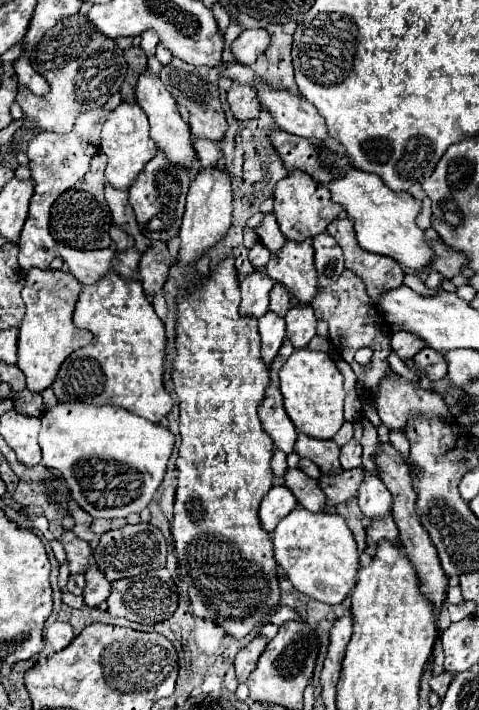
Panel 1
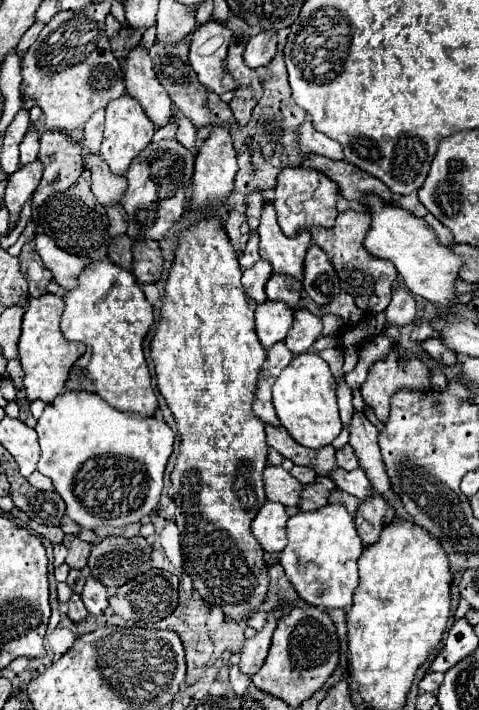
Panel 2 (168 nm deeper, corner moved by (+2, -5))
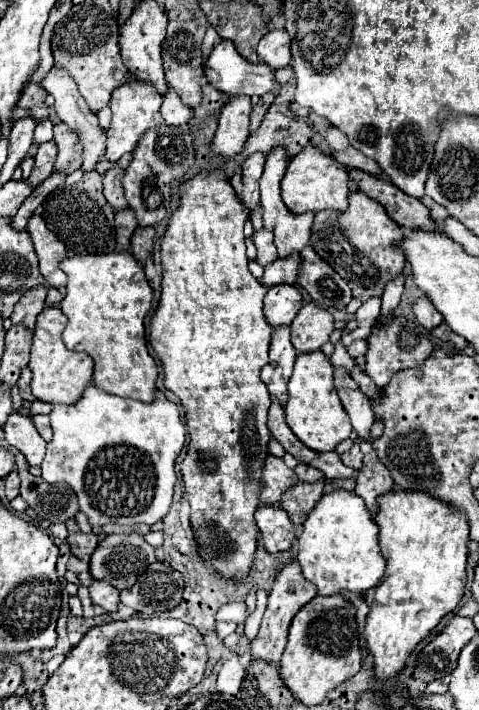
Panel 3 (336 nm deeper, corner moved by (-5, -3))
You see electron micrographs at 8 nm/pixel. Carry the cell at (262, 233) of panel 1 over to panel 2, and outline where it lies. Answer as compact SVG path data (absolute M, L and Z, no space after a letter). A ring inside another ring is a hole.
M259 192L249 194L247 198L247 224L251 228L251 232L257 234L257 226L261 220L261 210L263 210L263 196Z

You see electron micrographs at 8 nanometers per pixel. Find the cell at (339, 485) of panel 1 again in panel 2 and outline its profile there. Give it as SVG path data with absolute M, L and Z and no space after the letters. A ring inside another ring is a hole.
M317 476L317 480L309 486L303 488L301 492L301 506L299 510L319 510L323 506L327 506L327 498L329 494L335 490L335 482L331 478L321 478Z

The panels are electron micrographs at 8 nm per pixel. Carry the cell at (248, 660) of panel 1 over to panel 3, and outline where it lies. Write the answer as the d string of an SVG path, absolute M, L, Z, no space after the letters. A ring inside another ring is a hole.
M288 560L282 570L278 572L276 580L274 580L274 586L270 590L270 596L268 596L268 606L266 606L266 612L262 616L262 624L260 624L260 632L252 644L252 658L256 660L266 660L266 662L280 662L282 658L282 652L284 652L284 646L288 642L288 628L290 628L290 622L292 618L296 616L296 612L308 604L318 592L314 590L314 584L308 582L306 578L302 578L302 572L300 572L300 566L296 560Z

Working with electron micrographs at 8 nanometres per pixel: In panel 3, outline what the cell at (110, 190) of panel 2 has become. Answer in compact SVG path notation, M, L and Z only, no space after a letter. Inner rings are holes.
M52 66L52 70L42 78L42 88L52 94L56 98L56 104L54 104L54 110L58 114L58 118L62 122L66 122L72 130L78 130L80 132L80 140L82 140L82 146L84 146L84 164L82 168L88 170L88 168L96 168L96 162L100 160L100 156L104 156L106 152L106 132L100 128L98 124L98 118L94 112L88 110L82 94L78 92L74 80L70 78L70 74L66 74L66 70L58 68L58 66Z

